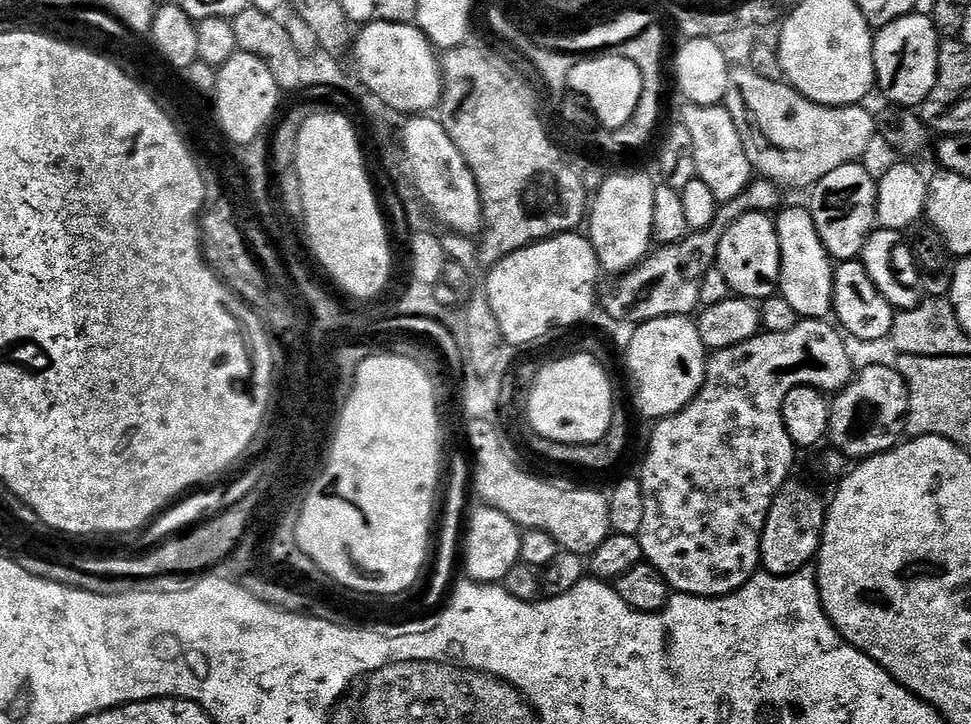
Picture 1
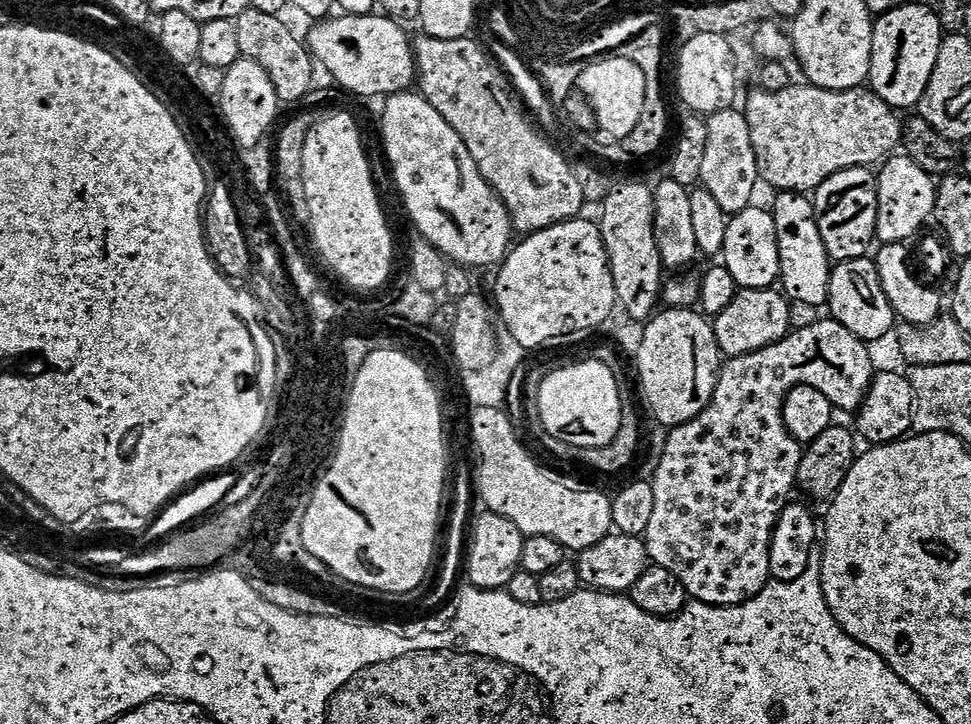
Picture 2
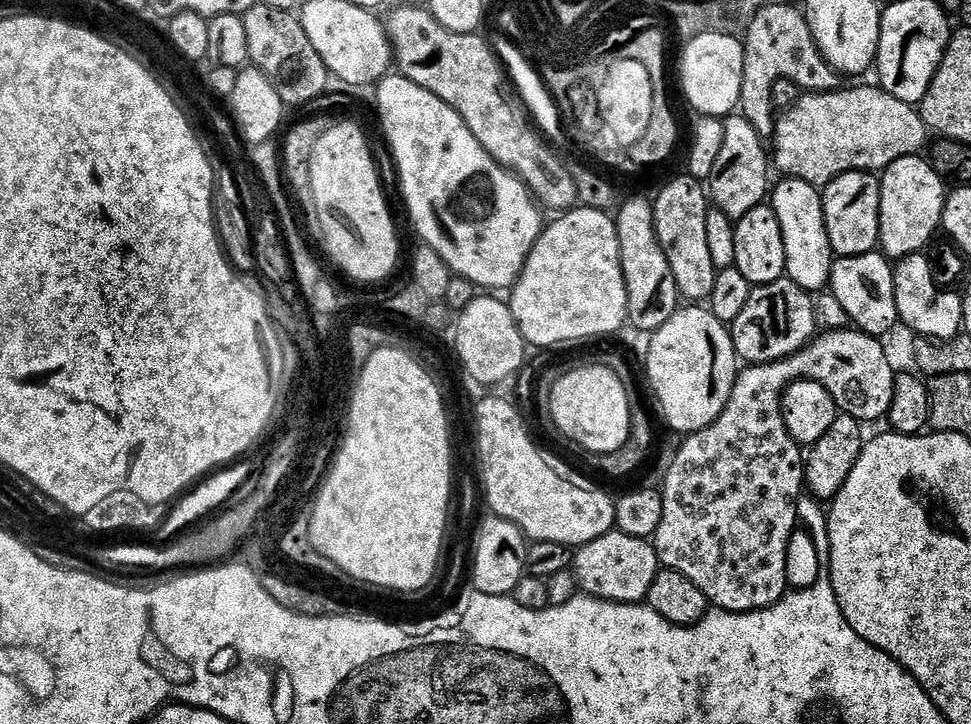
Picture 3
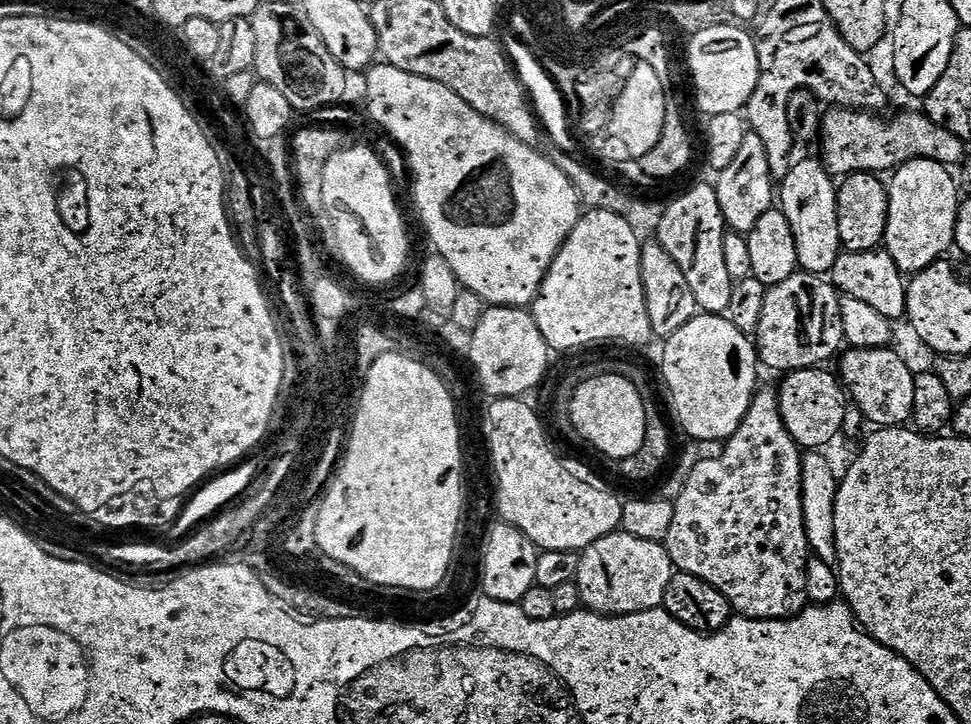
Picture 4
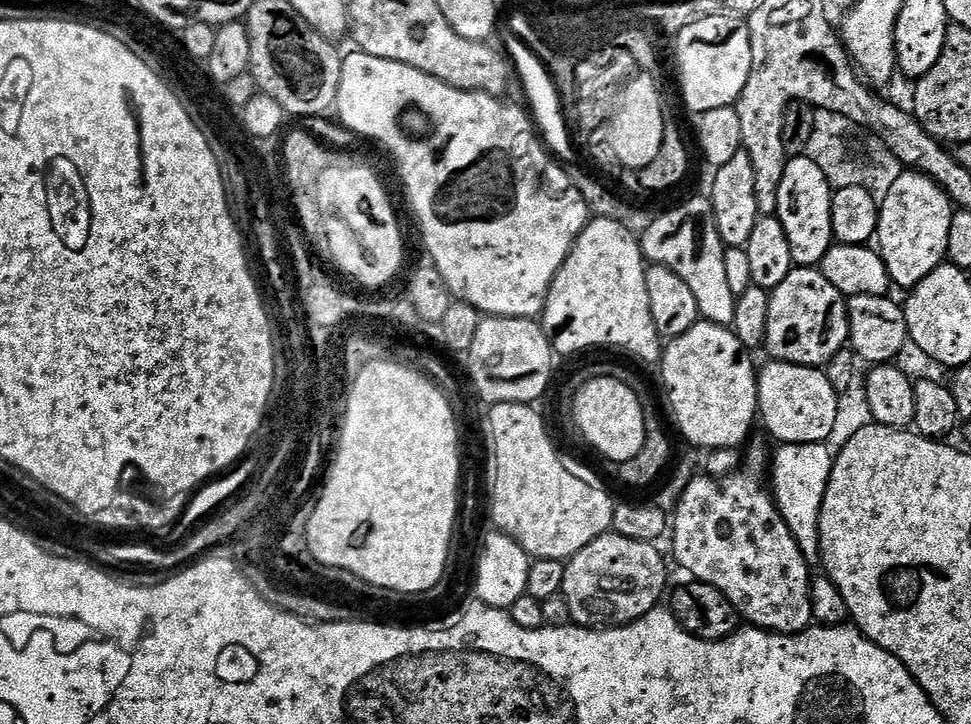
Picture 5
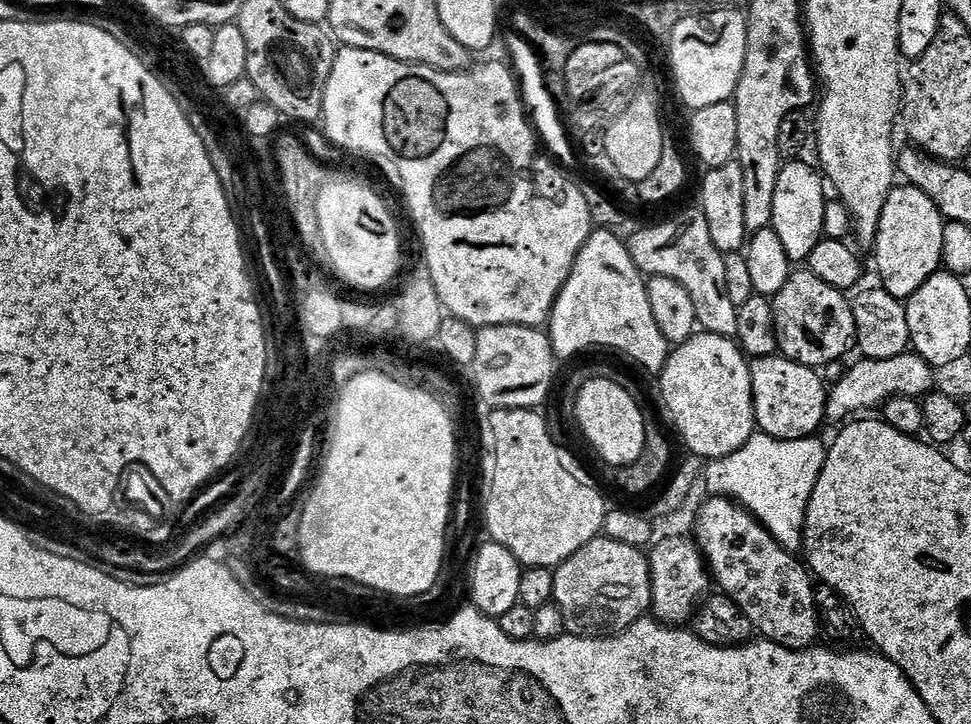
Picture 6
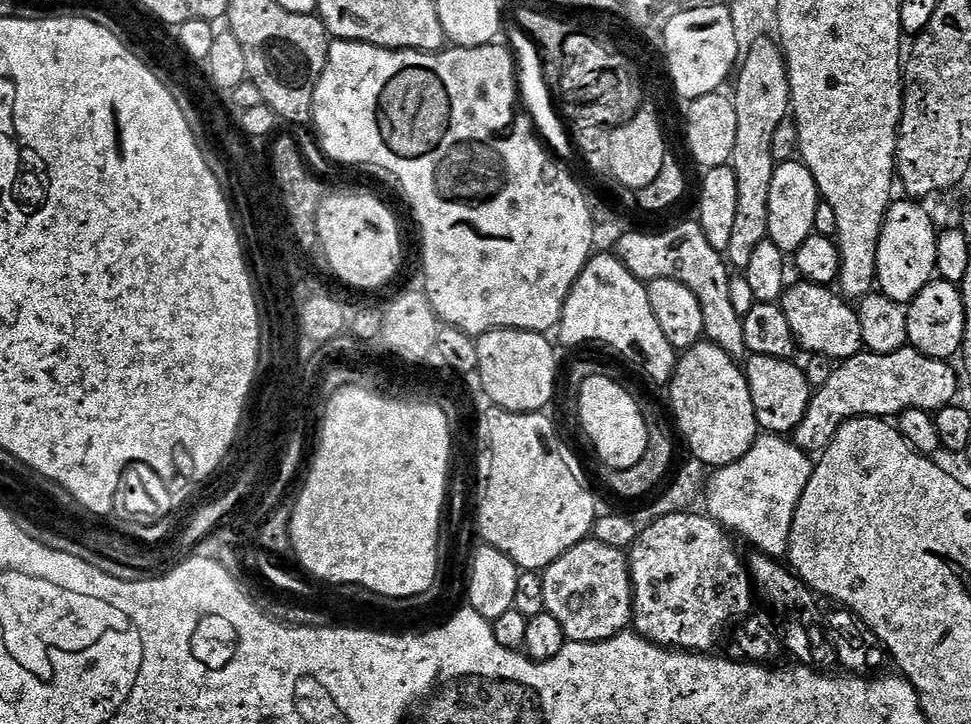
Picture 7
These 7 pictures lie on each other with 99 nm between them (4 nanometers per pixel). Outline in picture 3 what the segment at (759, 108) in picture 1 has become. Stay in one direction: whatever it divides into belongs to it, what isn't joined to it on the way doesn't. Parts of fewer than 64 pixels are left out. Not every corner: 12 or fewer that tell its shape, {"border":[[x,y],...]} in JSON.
{"border":[[879,86],[809,92],[774,168],[823,186],[917,155],[930,129]]}

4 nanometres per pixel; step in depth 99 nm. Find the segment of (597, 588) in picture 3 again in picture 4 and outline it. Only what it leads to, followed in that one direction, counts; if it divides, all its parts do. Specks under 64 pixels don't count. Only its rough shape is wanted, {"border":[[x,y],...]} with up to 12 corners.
{"border":[[623,530],[579,555],[581,605],[624,616],[663,605],[667,547]]}

